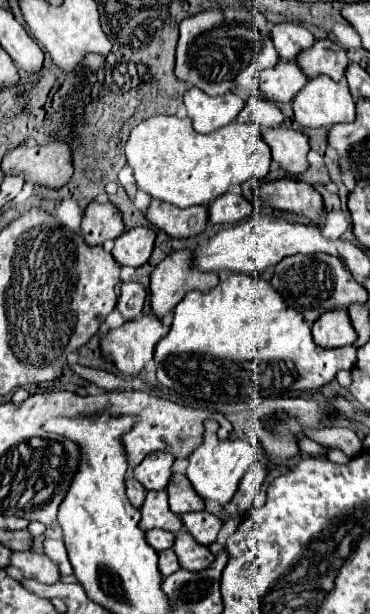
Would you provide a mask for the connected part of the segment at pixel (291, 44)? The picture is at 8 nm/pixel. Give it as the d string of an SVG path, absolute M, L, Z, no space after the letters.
M284 22L272 28L272 42L280 60L296 60L300 52L314 44L314 36L304 26Z

